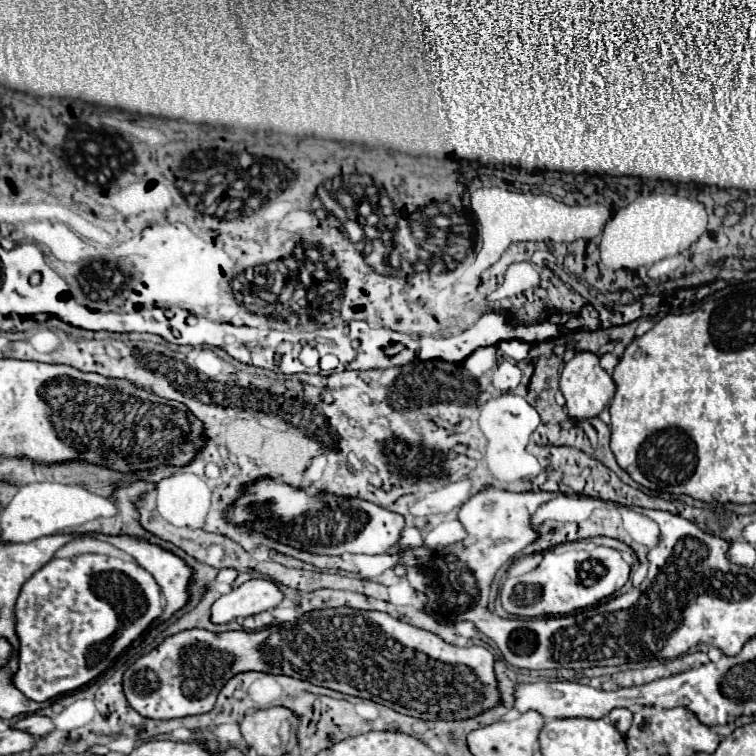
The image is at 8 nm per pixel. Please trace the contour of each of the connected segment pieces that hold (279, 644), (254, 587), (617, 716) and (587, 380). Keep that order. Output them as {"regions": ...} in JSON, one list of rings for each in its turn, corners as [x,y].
{"regions":[[[[350,607],[310,611],[296,625],[272,625],[262,631],[226,631],[210,633],[190,629],[166,637],[156,649],[134,661],[124,673],[124,695],[128,703],[148,719],[176,719],[212,711],[220,689],[238,673],[262,671],[308,681],[344,695],[372,699],[402,715],[418,719],[468,719],[500,701],[494,677],[494,657],[484,647],[454,647],[438,635],[402,623],[388,613],[358,611]]],[[[250,579],[214,601],[210,607],[210,621],[216,625],[226,625],[236,619],[246,619],[250,615],[270,611],[280,601],[282,593],[274,581]]],[[[612,709],[610,711],[610,715],[608,715],[608,719],[612,721],[612,725],[624,735],[628,729],[630,729],[630,725],[632,725],[632,713],[630,713],[630,709]]],[[[576,353],[574,359],[570,359],[564,365],[564,371],[562,371],[562,377],[560,377],[560,391],[566,397],[568,417],[572,417],[572,419],[592,419],[592,417],[598,417],[604,411],[604,407],[612,401],[614,381],[598,365],[598,357],[594,353]]]]}

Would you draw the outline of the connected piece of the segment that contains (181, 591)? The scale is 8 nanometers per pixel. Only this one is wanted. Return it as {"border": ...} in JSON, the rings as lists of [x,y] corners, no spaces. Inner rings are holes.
{"border":[[[104,537],[104,541],[112,543],[116,549],[128,553],[134,557],[134,561],[144,567],[146,571],[152,573],[156,583],[160,585],[164,597],[166,597],[166,607],[160,615],[160,619],[168,619],[174,611],[184,607],[188,601],[186,585],[190,583],[190,567],[182,565],[182,559],[176,555],[160,549],[158,545],[134,539],[134,537]]]}

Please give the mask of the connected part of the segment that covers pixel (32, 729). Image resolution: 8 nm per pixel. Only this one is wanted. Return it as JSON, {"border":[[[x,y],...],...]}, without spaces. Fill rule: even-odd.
{"border":[[[26,715],[22,717],[16,725],[12,725],[18,731],[26,731],[32,737],[44,737],[54,729],[54,723],[48,717],[40,717],[40,715]]]}

